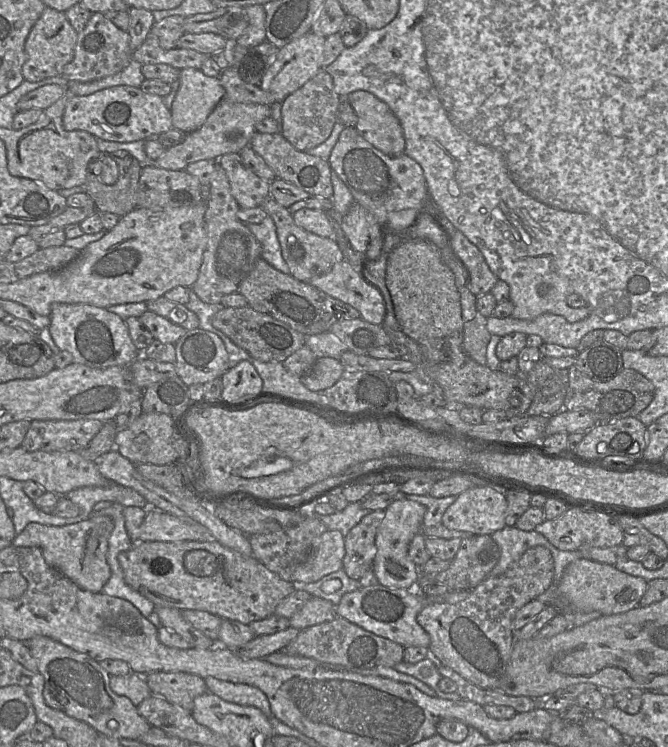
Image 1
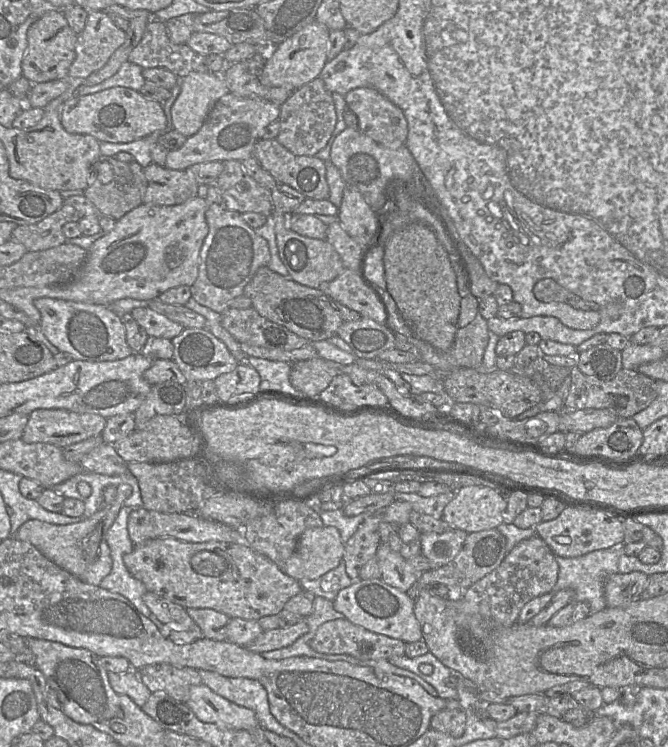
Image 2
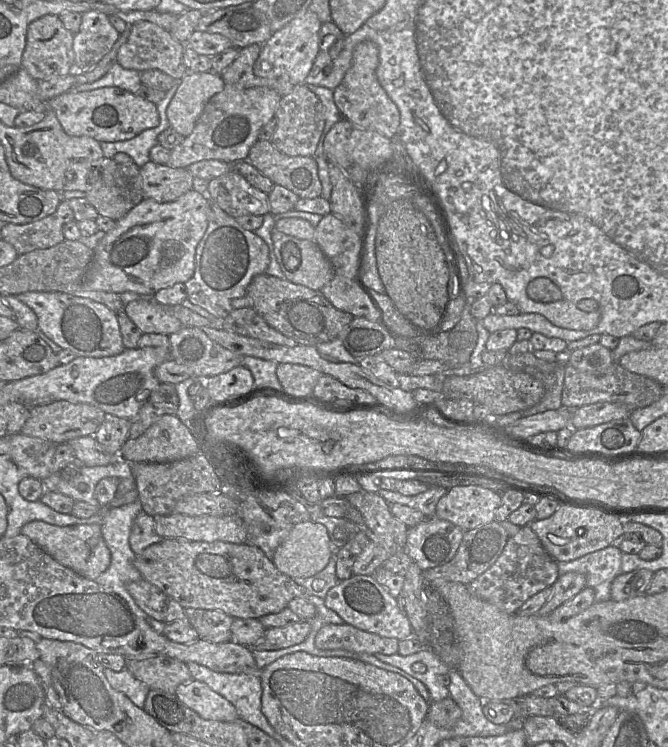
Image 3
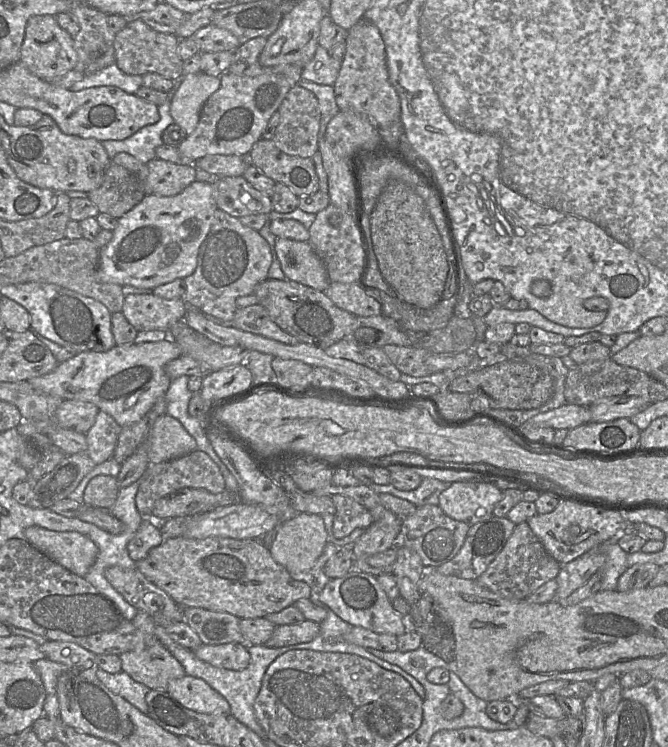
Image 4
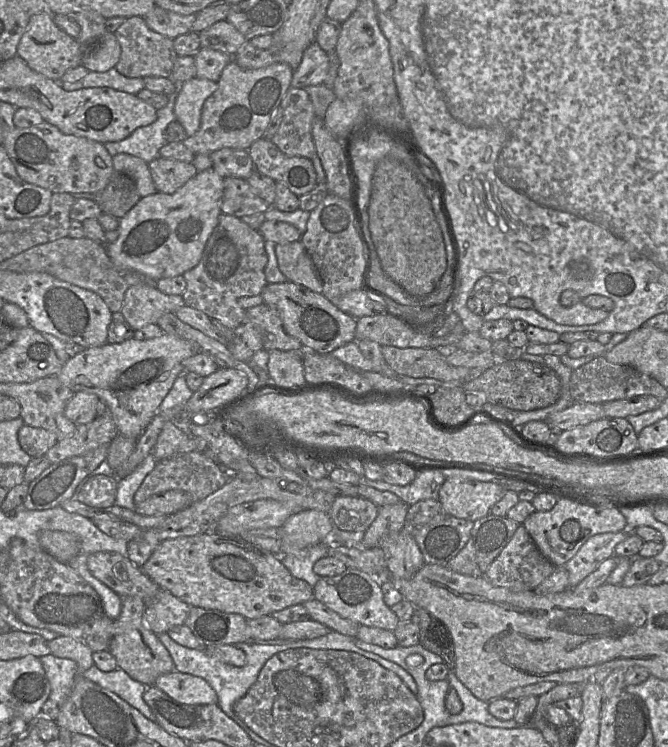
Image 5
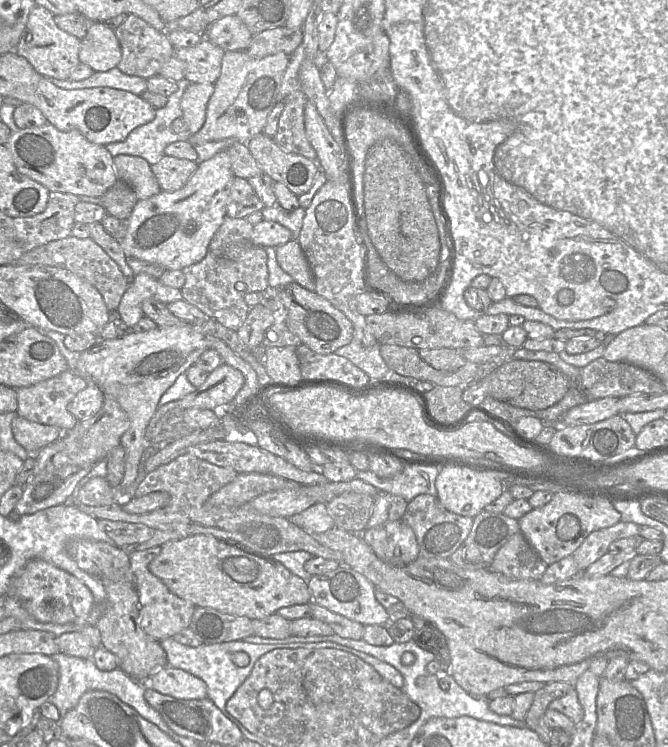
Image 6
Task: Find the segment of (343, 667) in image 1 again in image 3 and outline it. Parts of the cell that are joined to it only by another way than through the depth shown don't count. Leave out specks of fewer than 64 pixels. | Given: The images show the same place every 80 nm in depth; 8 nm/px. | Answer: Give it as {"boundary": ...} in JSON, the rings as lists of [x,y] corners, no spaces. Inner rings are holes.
{"boundary":[[[344,623],[323,626],[316,635],[315,645],[321,650],[347,650],[359,654],[393,655],[398,653],[399,640],[381,637]]]}

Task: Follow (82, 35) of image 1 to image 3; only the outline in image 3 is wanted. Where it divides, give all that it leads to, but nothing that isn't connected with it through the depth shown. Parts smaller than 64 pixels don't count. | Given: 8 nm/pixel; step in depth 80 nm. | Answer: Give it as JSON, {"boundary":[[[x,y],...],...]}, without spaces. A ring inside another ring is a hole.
{"boundary":[[[101,12],[82,13],[80,30],[74,35],[74,62],[69,74],[81,75],[91,70],[113,48],[120,33]]]}

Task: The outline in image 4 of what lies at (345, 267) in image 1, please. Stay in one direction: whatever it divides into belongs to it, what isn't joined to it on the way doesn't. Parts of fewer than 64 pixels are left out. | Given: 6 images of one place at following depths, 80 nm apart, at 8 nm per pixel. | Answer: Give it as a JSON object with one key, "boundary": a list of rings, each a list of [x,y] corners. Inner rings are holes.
{"boundary":[[[332,282],[325,290],[328,298],[340,309],[355,317],[369,317],[382,314],[381,304],[375,296],[368,294],[357,282]]]}

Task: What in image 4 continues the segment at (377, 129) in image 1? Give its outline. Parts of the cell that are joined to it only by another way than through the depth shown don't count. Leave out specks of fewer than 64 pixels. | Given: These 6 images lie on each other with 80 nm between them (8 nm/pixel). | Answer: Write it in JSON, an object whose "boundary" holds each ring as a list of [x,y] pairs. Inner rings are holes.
{"boundary":[[[362,19],[348,30],[345,47],[341,68],[333,85],[339,109],[364,114],[375,127],[388,127],[401,120],[400,100],[389,81],[385,44],[378,28]]]}

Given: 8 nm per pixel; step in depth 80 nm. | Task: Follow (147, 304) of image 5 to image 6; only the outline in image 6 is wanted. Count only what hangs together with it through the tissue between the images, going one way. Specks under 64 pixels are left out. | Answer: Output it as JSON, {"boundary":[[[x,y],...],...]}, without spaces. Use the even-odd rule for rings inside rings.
{"boundary":[[[147,273],[135,274],[117,308],[129,328],[133,328],[144,316],[141,304],[145,299],[155,299],[168,304],[183,298],[180,289],[163,285]]]}

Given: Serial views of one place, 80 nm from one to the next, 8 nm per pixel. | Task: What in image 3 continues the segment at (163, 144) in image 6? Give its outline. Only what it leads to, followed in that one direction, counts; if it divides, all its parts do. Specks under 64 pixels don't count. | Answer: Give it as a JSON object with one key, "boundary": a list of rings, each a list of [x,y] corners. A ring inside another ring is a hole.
{"boundary":[[[175,81],[174,85],[166,92],[165,98],[157,104],[160,117],[158,126],[146,129],[129,140],[116,142],[102,142],[101,147],[104,157],[113,158],[117,153],[123,152],[129,155],[133,162],[142,167],[150,160],[150,150],[158,143],[158,136],[161,132],[170,127],[167,117],[167,108],[175,95],[180,81]]]}

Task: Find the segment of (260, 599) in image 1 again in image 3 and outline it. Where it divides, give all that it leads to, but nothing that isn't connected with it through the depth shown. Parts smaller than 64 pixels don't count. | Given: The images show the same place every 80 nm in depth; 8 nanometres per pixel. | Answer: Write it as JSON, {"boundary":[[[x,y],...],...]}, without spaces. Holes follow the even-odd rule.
{"boundary":[[[163,538],[136,555],[134,565],[146,581],[158,587],[183,608],[222,611],[234,619],[259,619],[268,614],[279,613],[294,598],[308,599],[308,591],[303,586],[281,573],[260,548],[249,543]]]}

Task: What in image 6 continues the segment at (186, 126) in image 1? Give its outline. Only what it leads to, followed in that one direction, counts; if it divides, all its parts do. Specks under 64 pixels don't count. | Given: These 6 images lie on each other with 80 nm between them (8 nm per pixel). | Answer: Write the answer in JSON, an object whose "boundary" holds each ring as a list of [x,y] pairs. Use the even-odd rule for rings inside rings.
{"boundary":[[[190,83],[181,98],[182,118],[191,135],[196,134],[205,122],[207,103],[214,92],[214,84]]]}

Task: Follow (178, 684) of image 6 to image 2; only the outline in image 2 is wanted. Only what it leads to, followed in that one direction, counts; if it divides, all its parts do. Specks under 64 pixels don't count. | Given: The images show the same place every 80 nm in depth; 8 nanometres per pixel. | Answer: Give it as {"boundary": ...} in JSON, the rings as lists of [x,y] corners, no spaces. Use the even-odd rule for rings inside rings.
{"boundary":[[[191,686],[186,705],[204,723],[232,730],[251,730],[259,726],[255,713],[214,693],[208,686]]]}

